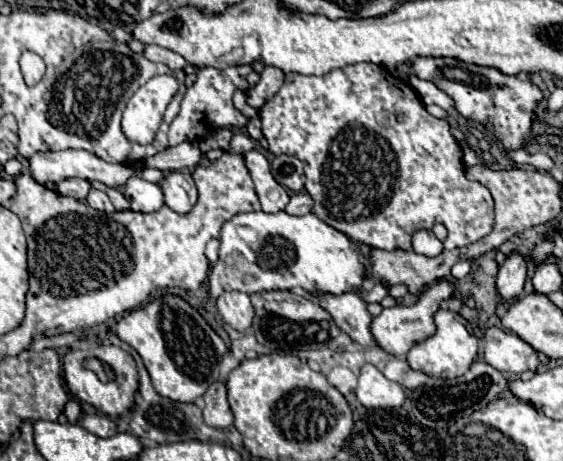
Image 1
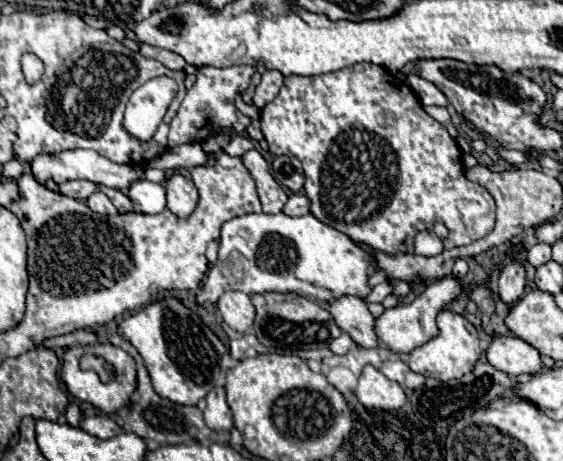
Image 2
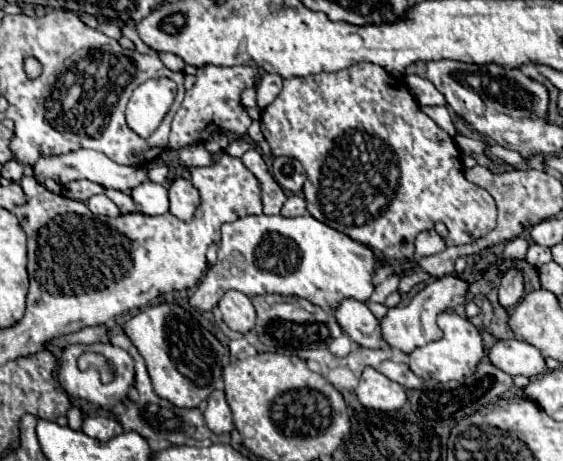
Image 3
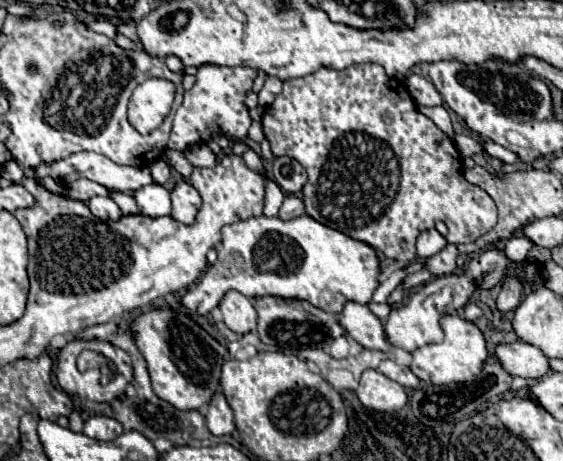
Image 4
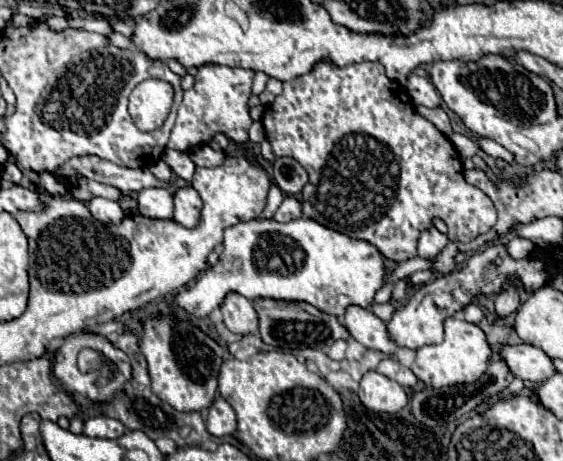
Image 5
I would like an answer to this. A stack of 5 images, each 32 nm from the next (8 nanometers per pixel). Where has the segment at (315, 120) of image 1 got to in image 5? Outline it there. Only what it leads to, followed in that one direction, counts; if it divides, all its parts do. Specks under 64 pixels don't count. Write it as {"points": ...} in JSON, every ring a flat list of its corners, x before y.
{"points":[[320,62,312,72,284,82,284,92,266,106,262,124,272,152,292,156,310,176,302,188,304,216,350,238,374,244,388,260,406,262,414,258,416,240,420,232,432,228,434,218,446,222,447,237,452,242,474,240,496,224,492,200,464,180,462,160,454,144,414,110,404,86,388,80,384,66,378,62,360,62,346,68]]}

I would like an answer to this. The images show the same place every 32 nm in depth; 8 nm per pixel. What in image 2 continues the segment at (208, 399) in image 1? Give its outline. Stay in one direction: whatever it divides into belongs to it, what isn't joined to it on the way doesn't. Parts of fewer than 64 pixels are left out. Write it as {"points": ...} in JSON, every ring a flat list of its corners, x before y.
{"points":[[214,386,212,392,206,396,206,410,204,420,212,430,230,430,232,424,232,412,226,402,226,392,222,386]]}

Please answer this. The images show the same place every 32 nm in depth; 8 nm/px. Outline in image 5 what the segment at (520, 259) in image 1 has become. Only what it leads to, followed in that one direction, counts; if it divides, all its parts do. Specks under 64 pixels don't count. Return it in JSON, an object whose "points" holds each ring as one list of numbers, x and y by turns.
{"points":[[516,286,504,288,504,292,500,292,496,298,496,312,500,318,514,314,518,310,518,306,520,306,520,294,518,294]]}

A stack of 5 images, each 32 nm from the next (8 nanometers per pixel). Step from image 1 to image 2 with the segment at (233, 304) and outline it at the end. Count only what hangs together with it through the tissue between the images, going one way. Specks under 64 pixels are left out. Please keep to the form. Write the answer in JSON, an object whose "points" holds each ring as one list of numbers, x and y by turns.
{"points":[[224,292,218,300,218,310,224,318,224,322,238,330,238,332,248,332,254,324,254,306,250,302,250,296,244,292]]}

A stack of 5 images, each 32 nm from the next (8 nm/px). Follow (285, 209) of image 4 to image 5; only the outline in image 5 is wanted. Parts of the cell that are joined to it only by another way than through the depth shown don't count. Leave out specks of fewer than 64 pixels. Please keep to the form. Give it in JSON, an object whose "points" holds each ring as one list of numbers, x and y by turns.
{"points":[[286,196,284,202,280,204,278,212,274,214,274,218,278,222,288,222,288,220,294,220,294,218,300,218,302,216,302,204,296,196]]}

